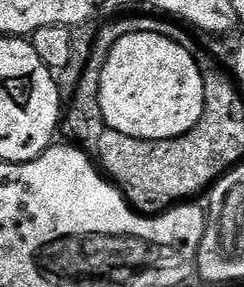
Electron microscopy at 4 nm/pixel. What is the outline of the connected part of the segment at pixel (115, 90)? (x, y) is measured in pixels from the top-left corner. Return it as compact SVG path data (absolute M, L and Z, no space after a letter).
M132 31L117 39L103 65L99 85L99 105L103 105L103 117L108 130L127 133L127 137L140 139L177 139L185 135L203 117L205 108L205 76L192 51L182 43L150 31Z

